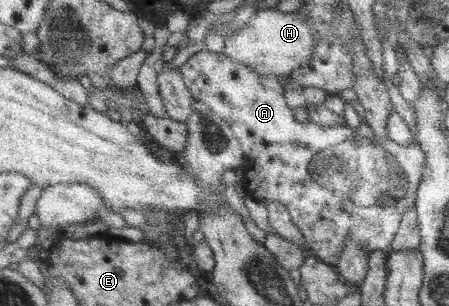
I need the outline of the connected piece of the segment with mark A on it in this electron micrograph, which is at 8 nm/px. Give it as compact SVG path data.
M198 52L189 56L182 71L196 100L209 104L232 125L241 140L245 152L243 191L264 202L278 200L290 208L293 222L304 234L311 254L338 266L349 239L365 243L370 252L393 252L404 214L414 209L416 204L417 196L414 194L417 194L416 188L424 178L428 162L425 151L416 141L402 146L401 142L384 138L365 125L355 129L354 126L324 126L312 120L306 124L299 122L286 102L279 77L260 74L225 53Z

